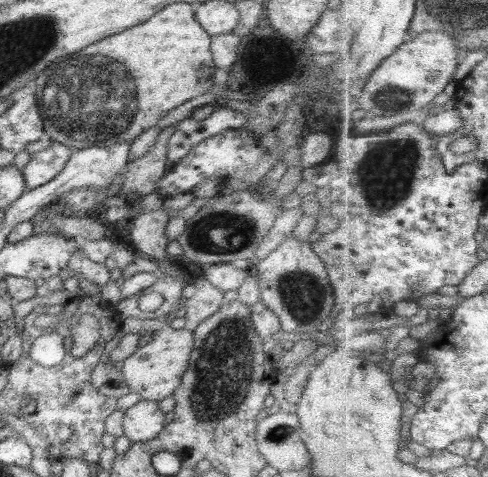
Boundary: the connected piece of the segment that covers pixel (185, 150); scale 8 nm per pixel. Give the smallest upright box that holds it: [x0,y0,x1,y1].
[168,107,247,164]

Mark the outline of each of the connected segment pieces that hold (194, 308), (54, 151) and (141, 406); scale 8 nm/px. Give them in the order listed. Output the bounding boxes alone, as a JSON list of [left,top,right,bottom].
[[184,277,224,330],[21,139,73,190],[123,399,165,442]]

